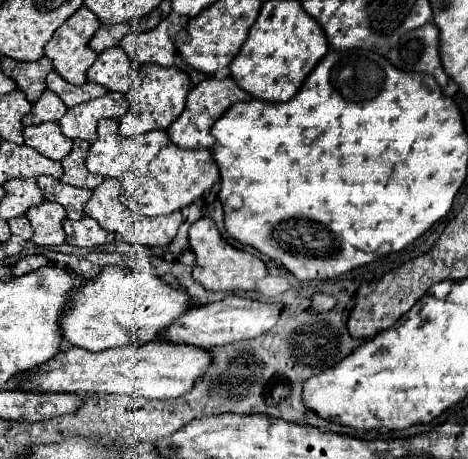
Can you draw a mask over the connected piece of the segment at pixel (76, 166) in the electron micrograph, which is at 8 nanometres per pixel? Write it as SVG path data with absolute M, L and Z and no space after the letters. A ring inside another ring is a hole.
M74 139L74 147L72 151L64 157L62 167L64 167L64 175L60 177L62 183L66 185L74 185L74 187L86 187L86 189L96 189L104 177L100 175L92 175L86 171L84 159L88 155L90 143L84 139Z

